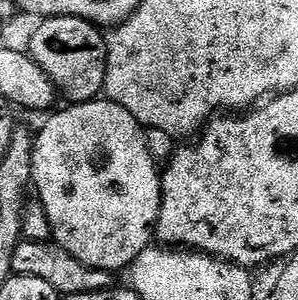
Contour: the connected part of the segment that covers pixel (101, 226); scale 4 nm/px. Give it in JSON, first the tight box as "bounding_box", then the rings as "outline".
{"bounding_box":[31,99,161,274],"outline":[[[94,99],[73,103],[65,108],[69,109],[59,110],[60,108],[58,108],[56,112],[49,115],[54,115],[54,117],[46,116],[44,118],[44,120],[46,119],[45,126],[42,127],[41,134],[39,132],[36,134],[33,142],[33,180],[31,185],[34,190],[37,188],[37,197],[41,200],[41,209],[45,212],[46,219],[49,220],[50,231],[53,232],[52,240],[67,255],[74,257],[75,260],[78,260],[88,269],[101,269],[102,272],[111,274],[116,274],[117,269],[121,269],[121,271],[128,270],[133,260],[143,250],[150,248],[151,245],[151,230],[156,224],[158,207],[161,205],[161,182],[159,169],[156,169],[158,166],[145,146],[145,138],[137,121],[121,110],[115,102],[108,99]]]}

